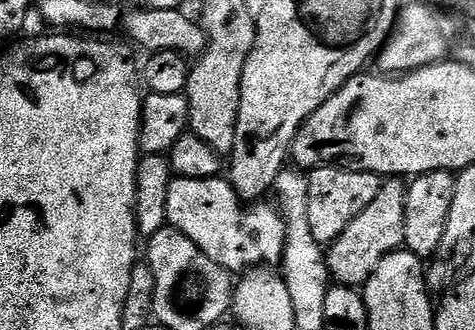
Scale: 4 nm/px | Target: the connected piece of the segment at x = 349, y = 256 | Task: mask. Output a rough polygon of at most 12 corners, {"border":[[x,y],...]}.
{"border":[[385,181],[327,247],[339,285],[363,287],[404,246],[407,191]]}

